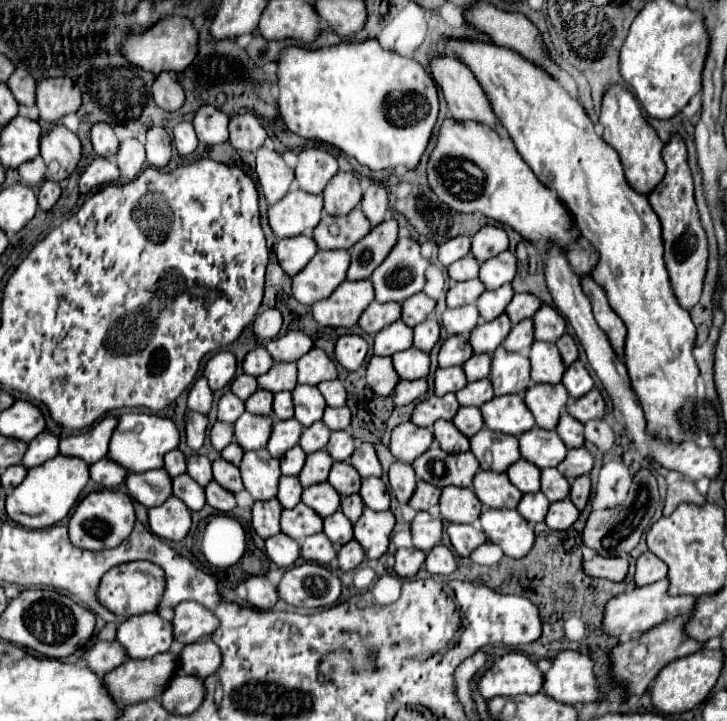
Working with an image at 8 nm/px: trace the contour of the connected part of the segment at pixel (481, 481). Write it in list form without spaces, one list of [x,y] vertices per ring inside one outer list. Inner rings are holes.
[[[477,471],[473,477],[473,491],[477,499],[485,507],[493,509],[503,509],[503,507],[517,507],[521,499],[521,491],[509,483],[509,477],[505,473],[495,473],[495,471]]]

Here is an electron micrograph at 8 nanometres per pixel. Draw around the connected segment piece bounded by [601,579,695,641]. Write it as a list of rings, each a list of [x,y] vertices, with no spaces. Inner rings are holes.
[[[661,579],[653,585],[635,587],[633,591],[625,591],[625,593],[609,599],[609,603],[605,605],[605,611],[603,611],[601,631],[609,637],[619,639],[619,641],[627,641],[631,637],[631,633],[649,631],[651,627],[655,627],[663,621],[669,621],[669,619],[689,613],[695,605],[695,599],[693,597],[669,597],[667,587],[669,587],[669,581]]]

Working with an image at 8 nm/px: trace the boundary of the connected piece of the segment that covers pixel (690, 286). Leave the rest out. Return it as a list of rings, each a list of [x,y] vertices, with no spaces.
[[[673,137],[663,147],[663,161],[667,165],[667,173],[659,187],[649,195],[649,203],[663,227],[665,265],[669,271],[673,293],[683,309],[691,309],[701,297],[703,277],[707,269],[707,235],[701,227],[697,205],[693,199],[693,179],[687,165],[687,149],[679,137]]]

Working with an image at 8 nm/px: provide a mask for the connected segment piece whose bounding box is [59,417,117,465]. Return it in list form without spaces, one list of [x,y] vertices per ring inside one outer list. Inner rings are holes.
[[[105,417],[101,423],[93,425],[89,431],[61,439],[59,455],[83,459],[87,465],[103,459],[109,449],[109,439],[111,439],[115,425],[117,425],[115,417]]]

